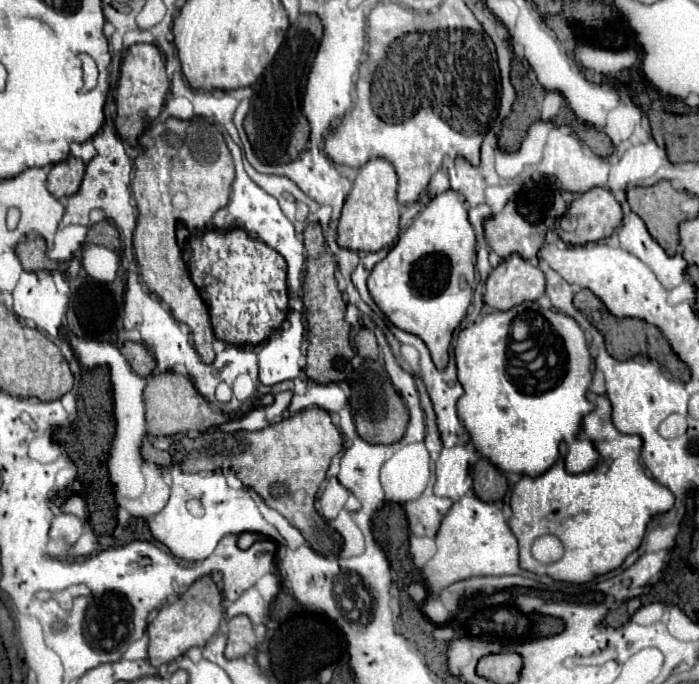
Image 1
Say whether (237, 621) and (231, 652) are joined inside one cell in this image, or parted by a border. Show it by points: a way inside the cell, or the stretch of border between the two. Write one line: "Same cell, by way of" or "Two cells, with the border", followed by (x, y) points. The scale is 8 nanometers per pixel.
Same cell, by way of (240, 639)

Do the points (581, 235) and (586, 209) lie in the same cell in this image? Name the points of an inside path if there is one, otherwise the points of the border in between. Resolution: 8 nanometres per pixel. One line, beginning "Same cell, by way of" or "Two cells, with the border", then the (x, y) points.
Same cell, by way of (585, 222)

